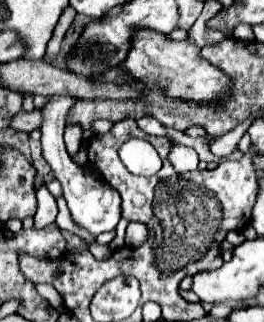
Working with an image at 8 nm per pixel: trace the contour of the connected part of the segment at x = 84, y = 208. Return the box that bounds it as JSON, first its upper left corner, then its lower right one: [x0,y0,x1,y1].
[40,95,120,237]

